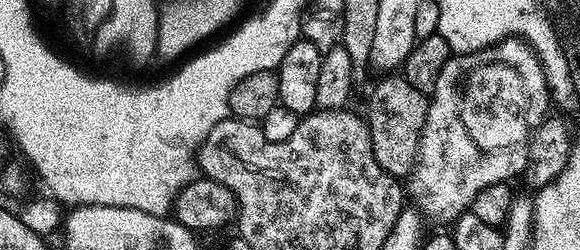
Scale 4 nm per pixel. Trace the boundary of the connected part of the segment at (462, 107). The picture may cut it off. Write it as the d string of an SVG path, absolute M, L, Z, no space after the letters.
M509 37L498 45L450 56L443 71L439 71L439 79L435 79L416 164L407 178L407 197L413 200L412 208L426 222L438 221L441 224L438 226L445 227L470 212L470 205L483 188L512 182L512 177L520 178L529 156L529 136L547 117L549 104L551 98L541 59L518 38Z

